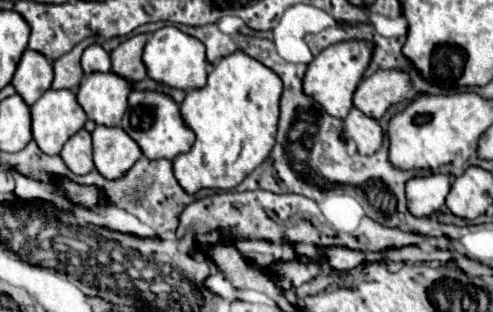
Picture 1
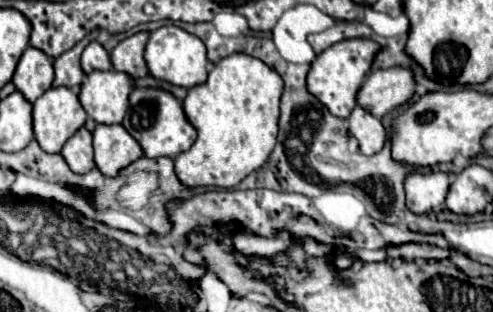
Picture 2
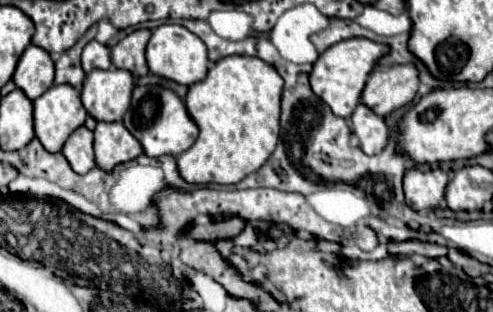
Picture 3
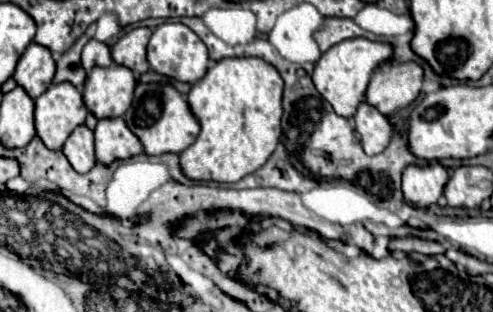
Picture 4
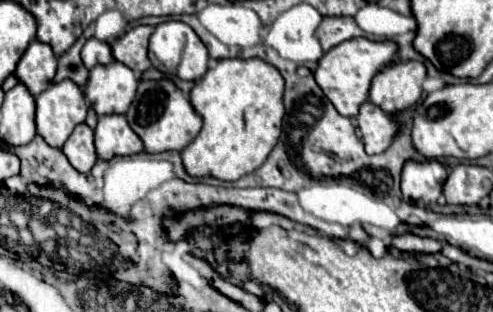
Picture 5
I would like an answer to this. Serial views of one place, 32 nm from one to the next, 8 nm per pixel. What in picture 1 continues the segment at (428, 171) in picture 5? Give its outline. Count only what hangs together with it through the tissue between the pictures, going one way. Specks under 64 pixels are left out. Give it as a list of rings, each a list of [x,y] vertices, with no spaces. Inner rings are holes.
[[[432,174],[432,176],[420,176],[406,182],[406,200],[408,210],[416,218],[430,216],[438,212],[444,206],[444,200],[450,192],[450,176],[446,174]]]

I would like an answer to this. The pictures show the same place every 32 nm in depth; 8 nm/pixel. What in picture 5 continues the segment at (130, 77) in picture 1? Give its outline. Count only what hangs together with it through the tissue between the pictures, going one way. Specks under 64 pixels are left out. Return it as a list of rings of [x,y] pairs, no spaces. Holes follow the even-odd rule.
[[[136,26],[128,30],[124,36],[120,36],[112,44],[112,56],[116,62],[126,64],[136,74],[142,74],[150,68],[148,60],[148,40],[152,34],[152,26]]]

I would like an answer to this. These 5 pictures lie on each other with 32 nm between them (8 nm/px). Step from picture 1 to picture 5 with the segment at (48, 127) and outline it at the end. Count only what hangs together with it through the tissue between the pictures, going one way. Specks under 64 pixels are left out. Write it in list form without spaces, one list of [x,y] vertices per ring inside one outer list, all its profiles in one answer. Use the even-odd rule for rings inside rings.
[[[72,80],[50,84],[36,96],[36,130],[52,148],[62,148],[72,130],[84,122],[88,104]]]

